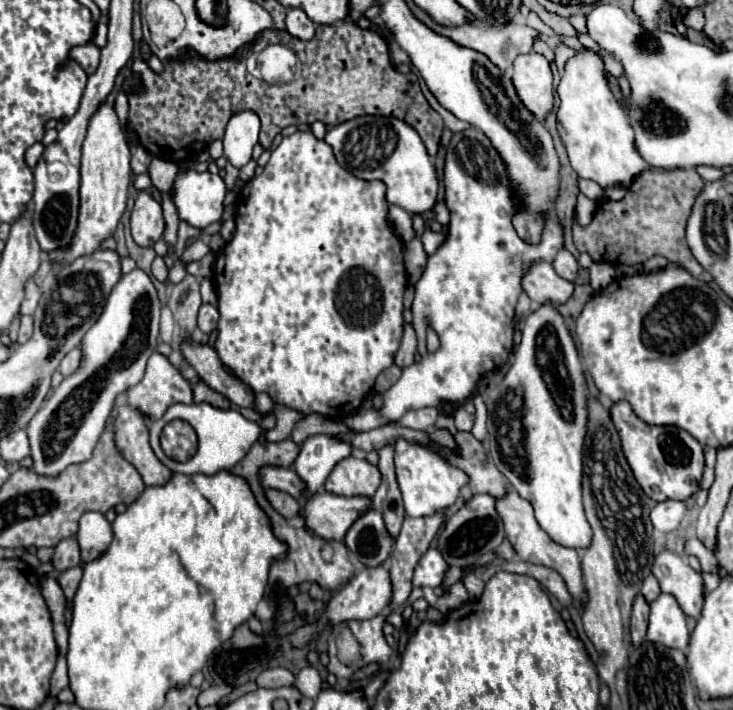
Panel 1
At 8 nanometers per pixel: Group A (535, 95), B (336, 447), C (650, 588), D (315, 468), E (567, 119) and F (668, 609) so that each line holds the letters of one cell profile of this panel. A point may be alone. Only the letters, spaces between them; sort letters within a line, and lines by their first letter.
A
B D
C
E
F

